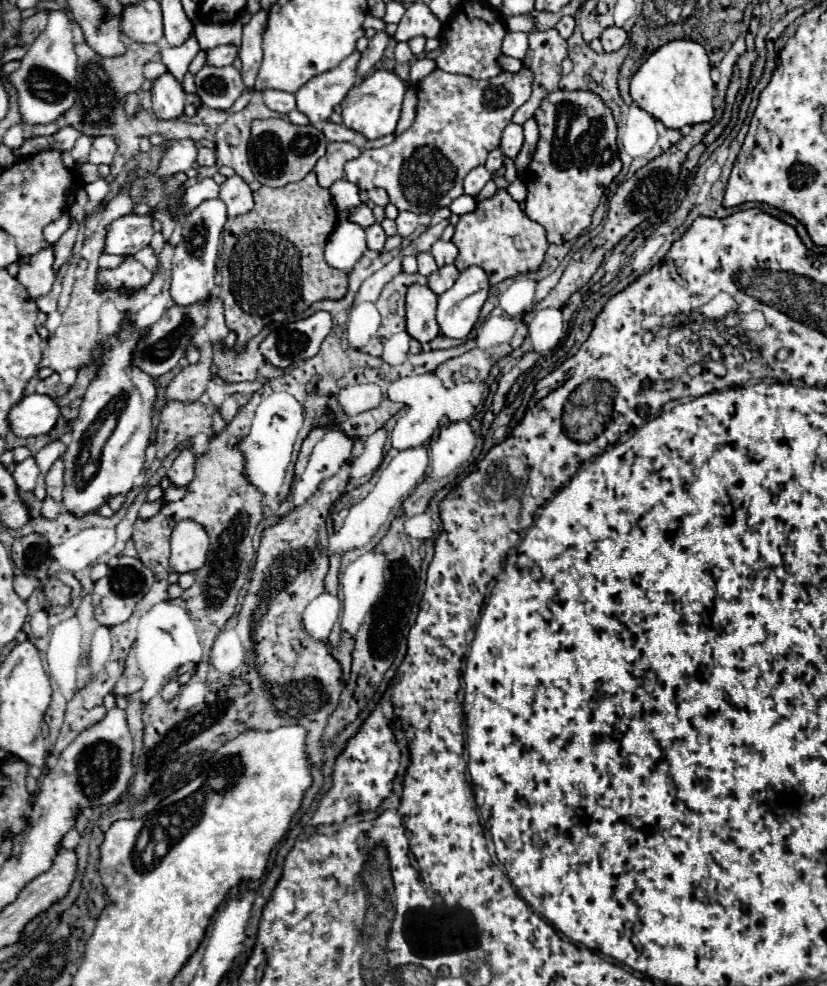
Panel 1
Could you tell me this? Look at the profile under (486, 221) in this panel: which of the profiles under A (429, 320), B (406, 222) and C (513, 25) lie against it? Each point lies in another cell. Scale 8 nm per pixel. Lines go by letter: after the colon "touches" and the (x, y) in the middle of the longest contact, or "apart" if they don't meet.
A: apart
B: apart
C: apart

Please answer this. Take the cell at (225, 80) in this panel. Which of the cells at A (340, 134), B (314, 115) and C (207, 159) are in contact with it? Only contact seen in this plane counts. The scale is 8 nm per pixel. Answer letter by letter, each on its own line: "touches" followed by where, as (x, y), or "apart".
A: apart
B: apart
C: apart

